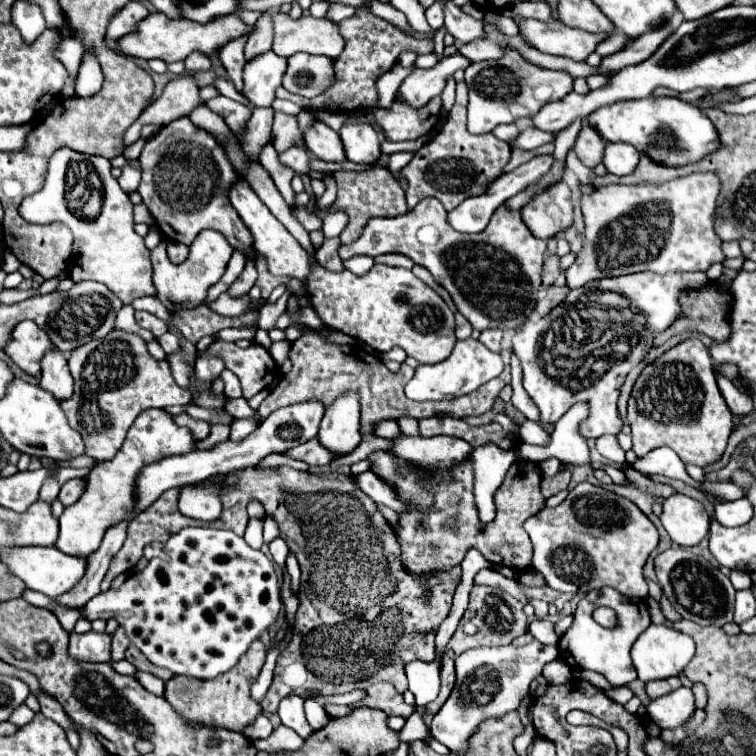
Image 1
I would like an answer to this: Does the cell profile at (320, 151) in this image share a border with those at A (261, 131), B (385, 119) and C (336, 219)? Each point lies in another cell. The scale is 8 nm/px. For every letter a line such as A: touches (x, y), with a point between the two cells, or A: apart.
A: apart
B: apart
C: apart

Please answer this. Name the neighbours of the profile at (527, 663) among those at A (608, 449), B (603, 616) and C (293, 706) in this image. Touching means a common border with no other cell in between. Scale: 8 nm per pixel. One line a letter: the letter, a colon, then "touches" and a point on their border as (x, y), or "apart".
A: apart
B: apart
C: apart

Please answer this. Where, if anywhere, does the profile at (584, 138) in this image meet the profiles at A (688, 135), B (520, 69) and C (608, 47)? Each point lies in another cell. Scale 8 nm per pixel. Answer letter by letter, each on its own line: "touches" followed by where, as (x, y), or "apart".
A: touches (595, 131)
B: apart
C: apart

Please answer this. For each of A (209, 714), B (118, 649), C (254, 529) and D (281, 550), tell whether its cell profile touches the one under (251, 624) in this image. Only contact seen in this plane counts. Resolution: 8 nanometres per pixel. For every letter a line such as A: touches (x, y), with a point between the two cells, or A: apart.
A: touches (224, 672)
B: touches (125, 635)
C: touches (249, 544)
D: touches (274, 564)

